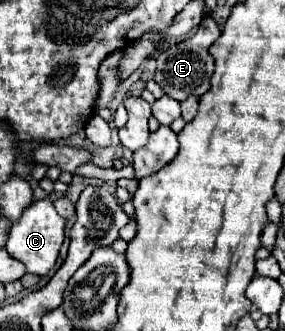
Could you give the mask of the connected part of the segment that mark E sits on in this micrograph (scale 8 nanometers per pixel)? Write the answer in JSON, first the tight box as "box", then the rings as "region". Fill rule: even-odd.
{"box":[154,17,220,101],"region":[[[204,17],[204,21],[200,23],[198,31],[192,37],[160,51],[154,81],[166,91],[166,95],[170,95],[178,101],[184,101],[188,95],[200,97],[202,93],[206,93],[210,89],[210,77],[214,73],[214,57],[210,55],[208,49],[218,37],[220,37],[220,29],[218,29],[216,21],[212,17]]]}

